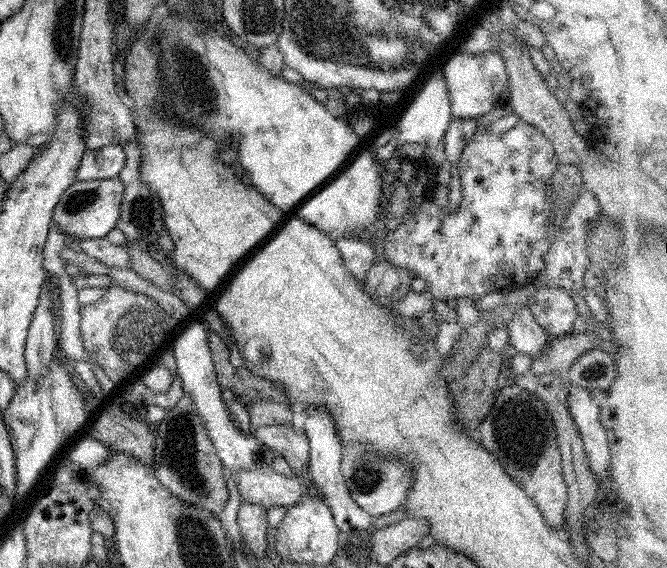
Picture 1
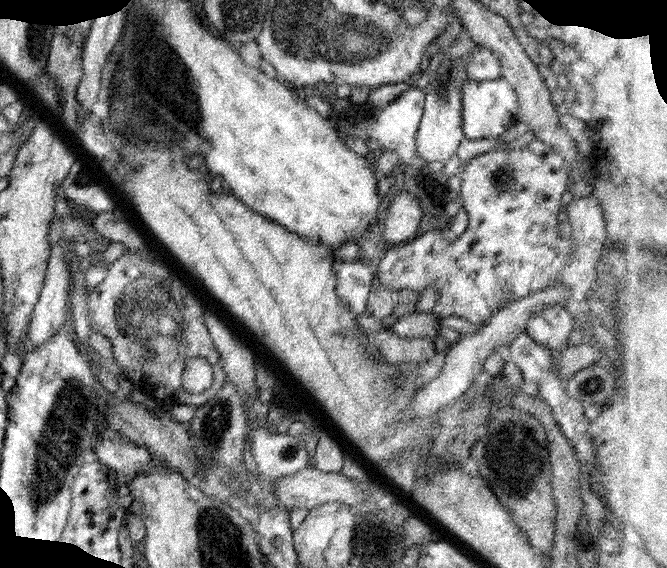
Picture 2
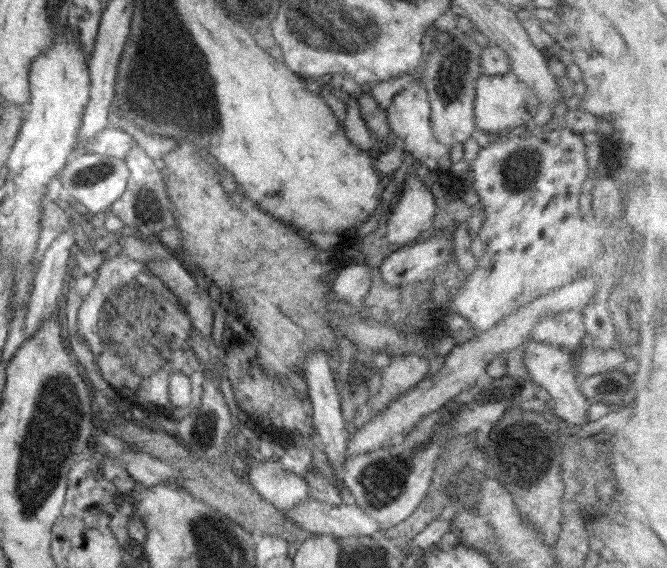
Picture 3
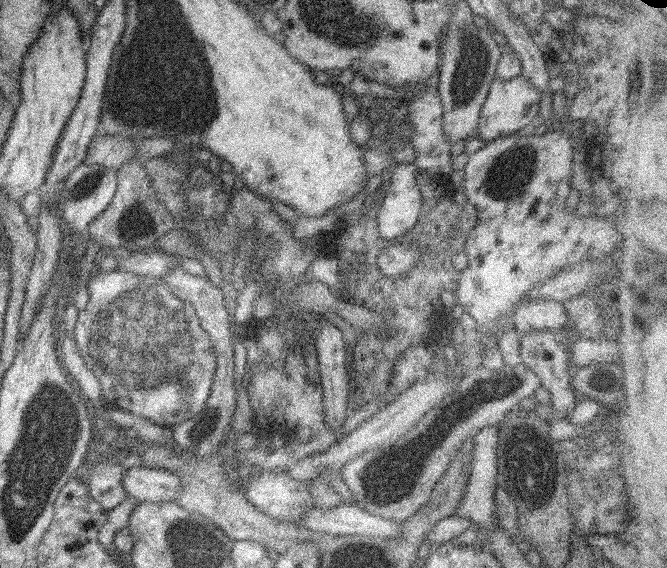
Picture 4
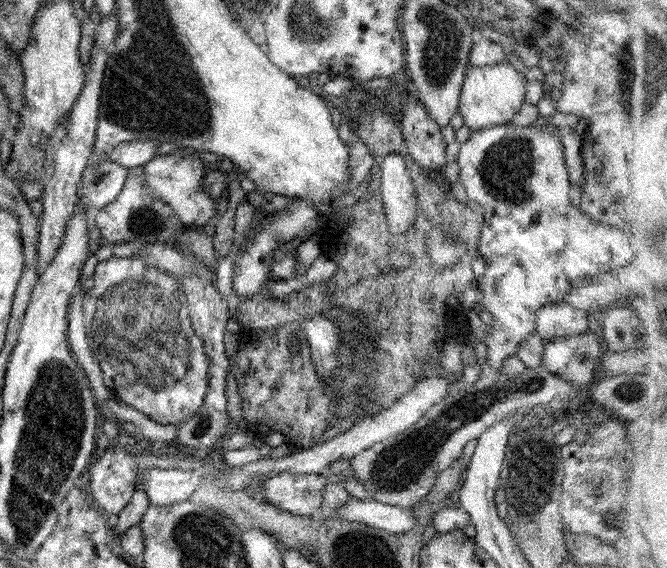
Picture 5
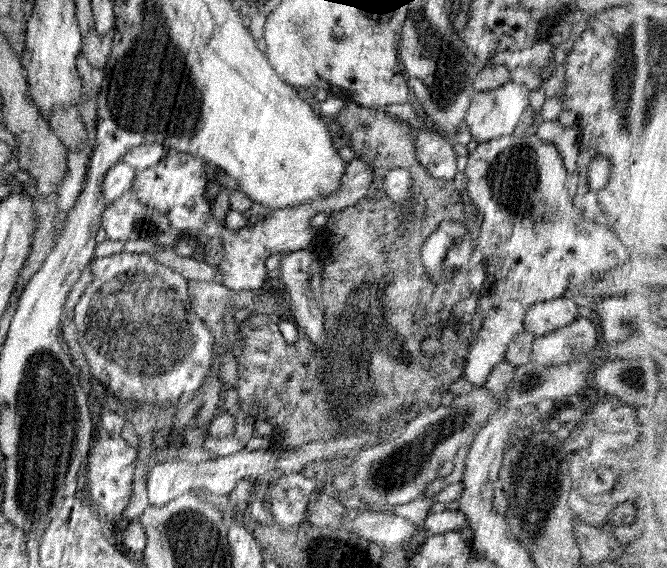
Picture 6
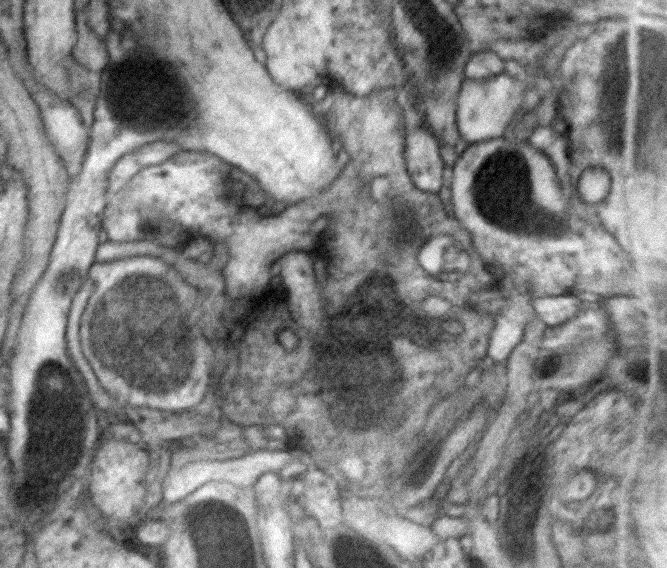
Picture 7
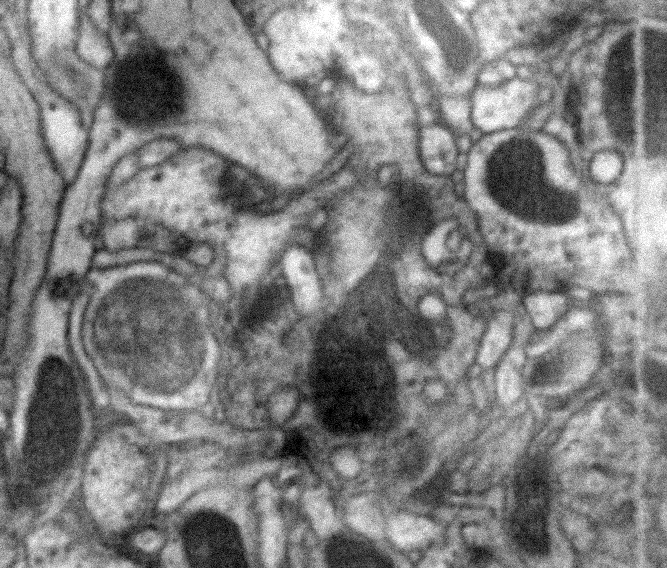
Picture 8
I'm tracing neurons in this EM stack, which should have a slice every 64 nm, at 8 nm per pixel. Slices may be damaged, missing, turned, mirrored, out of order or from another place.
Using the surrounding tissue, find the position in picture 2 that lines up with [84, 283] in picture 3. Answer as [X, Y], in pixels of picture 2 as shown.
[93, 278]

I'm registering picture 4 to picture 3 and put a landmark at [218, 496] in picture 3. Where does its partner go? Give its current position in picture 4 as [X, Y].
[199, 501]

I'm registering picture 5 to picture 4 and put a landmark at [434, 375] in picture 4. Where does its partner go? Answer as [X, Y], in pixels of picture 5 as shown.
[446, 370]

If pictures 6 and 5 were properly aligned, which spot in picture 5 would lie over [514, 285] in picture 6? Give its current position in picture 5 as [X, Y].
[520, 283]

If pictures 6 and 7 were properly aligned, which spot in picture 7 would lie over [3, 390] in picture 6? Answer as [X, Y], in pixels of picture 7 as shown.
[13, 401]

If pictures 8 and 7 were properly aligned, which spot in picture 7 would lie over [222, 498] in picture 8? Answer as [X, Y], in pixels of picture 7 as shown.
[228, 489]

